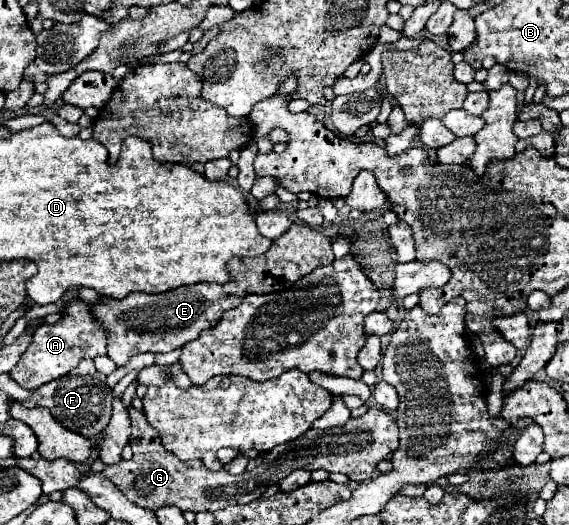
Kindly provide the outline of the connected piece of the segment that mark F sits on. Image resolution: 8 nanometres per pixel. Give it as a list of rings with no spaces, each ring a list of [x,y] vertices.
[[[82,360],[72,372],[66,376],[52,380],[36,390],[28,392],[28,398],[22,400],[24,408],[34,408],[34,406],[46,406],[50,414],[60,422],[64,428],[72,432],[80,432],[86,438],[94,438],[98,432],[102,432],[110,420],[110,410],[112,410],[112,390],[106,384],[106,376],[100,374],[94,368],[92,360]]]

